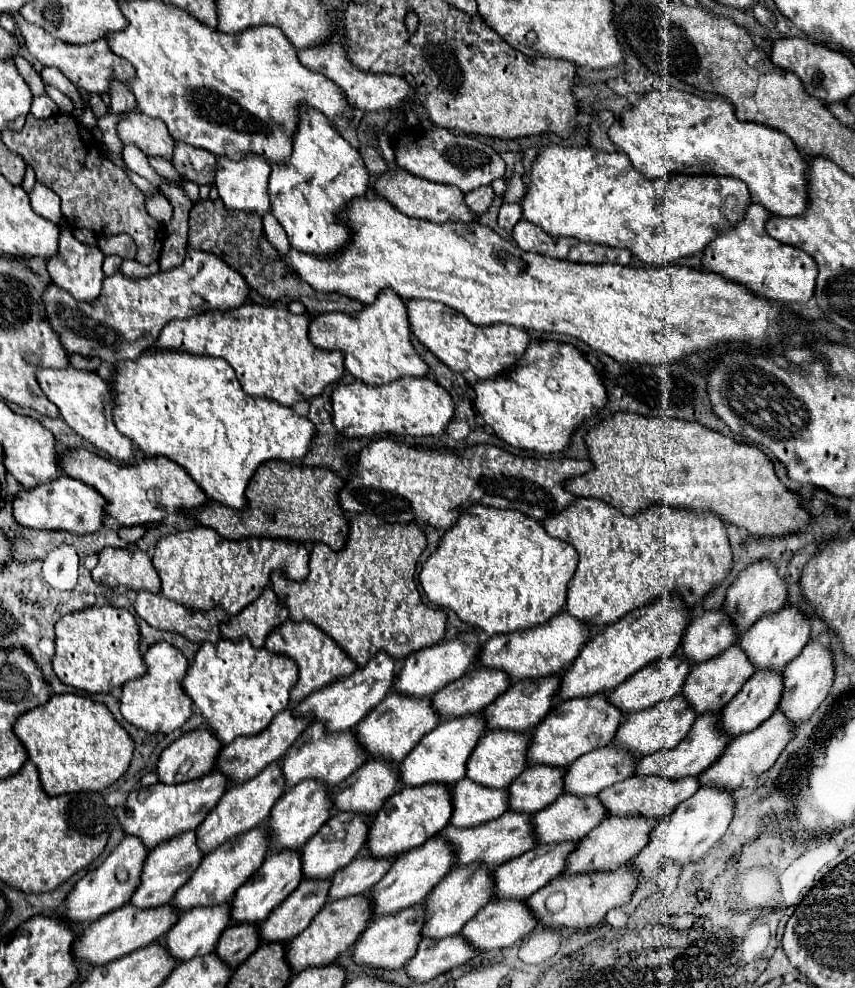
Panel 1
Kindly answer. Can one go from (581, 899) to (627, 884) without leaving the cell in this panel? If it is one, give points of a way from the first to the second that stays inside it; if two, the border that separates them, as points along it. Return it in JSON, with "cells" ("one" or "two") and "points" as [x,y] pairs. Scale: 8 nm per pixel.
{"cells":"one","points":[[605,898]]}

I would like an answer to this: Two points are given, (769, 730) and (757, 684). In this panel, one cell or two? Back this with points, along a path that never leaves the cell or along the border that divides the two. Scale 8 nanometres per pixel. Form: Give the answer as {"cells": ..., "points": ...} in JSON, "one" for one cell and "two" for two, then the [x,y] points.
{"cells":"two","points":[[732,738],[749,733],[751,730],[756,730],[757,726],[765,722],[778,707]]}

